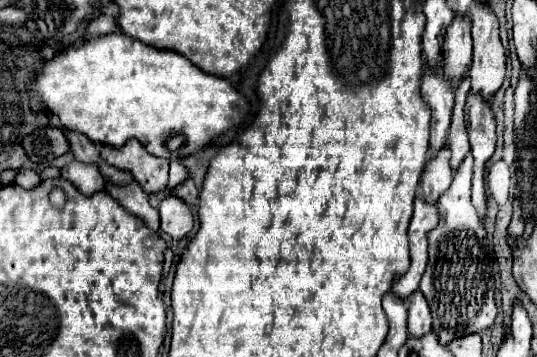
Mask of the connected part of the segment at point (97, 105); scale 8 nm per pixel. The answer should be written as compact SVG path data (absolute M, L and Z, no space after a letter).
M112 32L112 34L106 34L106 36L98 36L98 38L90 38L86 40L80 48L68 48L66 52L60 52L56 54L52 60L46 60L42 64L42 68L34 74L32 80L26 82L26 88L28 88L28 94L30 94L30 108L34 114L54 114L60 118L60 126L64 130L70 130L70 132L82 132L86 134L92 142L98 142L98 144L108 144L108 146L124 146L124 142L128 138L136 138L152 156L162 156L162 158L170 158L170 150L164 146L164 140L170 138L170 136L184 136L184 144L182 144L182 154L192 154L192 152L198 152L202 150L212 138L220 136L222 132L226 132L228 128L240 124L244 120L244 116L250 112L250 104L248 100L238 94L226 80L222 78L216 78L216 76L210 76L206 72L202 72L200 68L196 68L188 58L176 54L176 52L170 52L170 50L158 50L158 48L152 48L152 46L146 46L142 44L140 40L134 40L122 32Z

